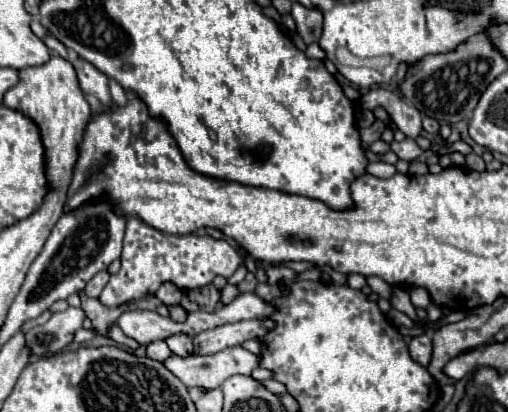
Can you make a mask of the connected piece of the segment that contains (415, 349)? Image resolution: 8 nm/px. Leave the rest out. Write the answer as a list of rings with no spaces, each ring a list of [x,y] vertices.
[[[430,336],[412,338],[410,344],[408,344],[408,350],[410,350],[410,356],[418,364],[422,364],[422,366],[430,364],[430,356],[432,356],[432,340],[430,340]]]

